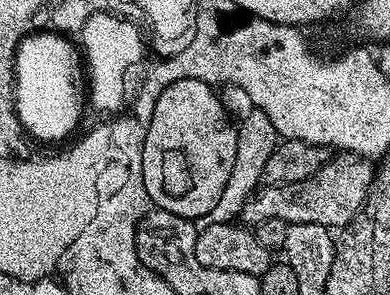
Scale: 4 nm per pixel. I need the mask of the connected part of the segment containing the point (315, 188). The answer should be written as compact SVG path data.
M352 152L335 156L332 156L326 165L321 166L312 177L301 183L269 185L246 198L242 202L242 224L254 227L265 223L265 219L281 219L288 226L315 223L332 231L338 231L348 225L367 197L367 191L371 187L373 165L368 158L355 156Z

